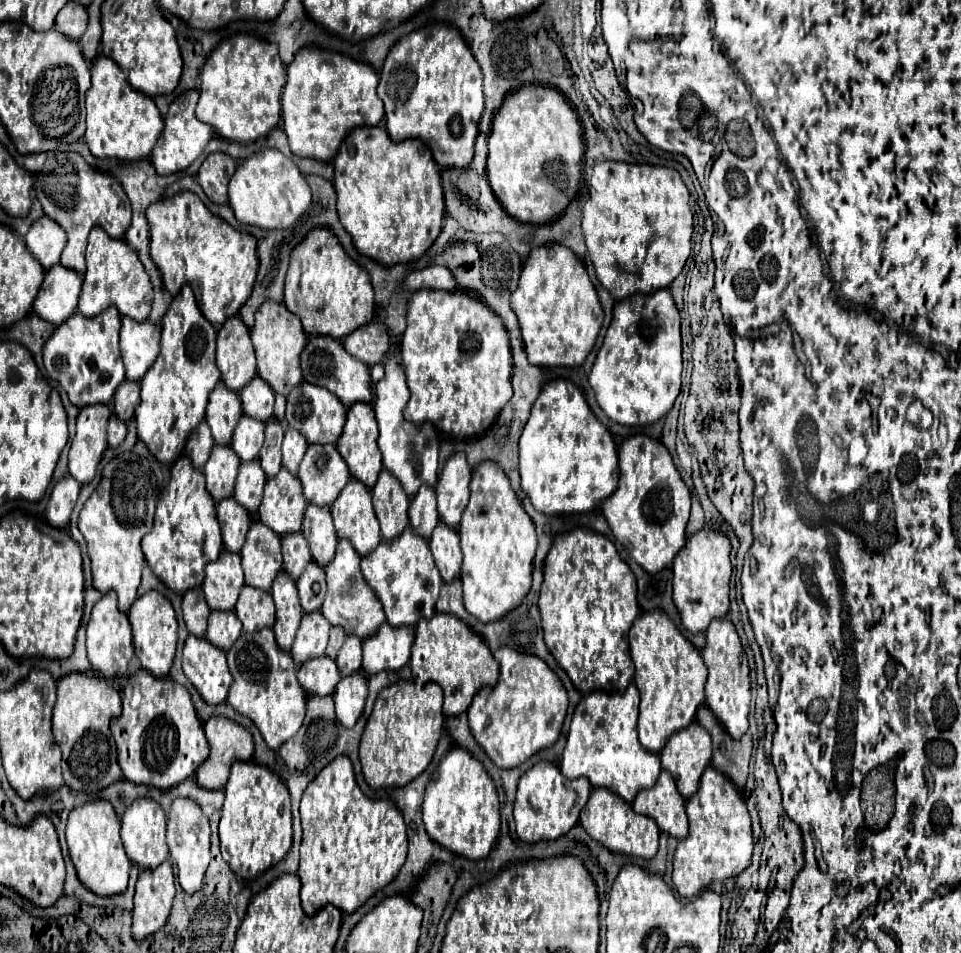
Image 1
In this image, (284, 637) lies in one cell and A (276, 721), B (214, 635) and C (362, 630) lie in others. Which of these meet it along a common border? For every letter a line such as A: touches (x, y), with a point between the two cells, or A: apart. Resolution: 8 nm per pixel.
A: touches (276, 642)
B: apart
C: apart

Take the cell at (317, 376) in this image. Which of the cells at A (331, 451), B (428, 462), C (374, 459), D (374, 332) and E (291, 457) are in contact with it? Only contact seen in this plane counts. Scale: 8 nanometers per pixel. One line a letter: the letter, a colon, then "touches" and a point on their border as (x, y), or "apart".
A: apart
B: touches (372, 392)
C: touches (359, 401)
D: touches (353, 356)
E: apart

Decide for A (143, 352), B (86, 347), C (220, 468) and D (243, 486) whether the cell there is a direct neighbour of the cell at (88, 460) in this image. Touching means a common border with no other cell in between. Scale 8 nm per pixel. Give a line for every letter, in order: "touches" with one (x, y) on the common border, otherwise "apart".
A: apart
B: touches (95, 404)
C: apart
D: apart

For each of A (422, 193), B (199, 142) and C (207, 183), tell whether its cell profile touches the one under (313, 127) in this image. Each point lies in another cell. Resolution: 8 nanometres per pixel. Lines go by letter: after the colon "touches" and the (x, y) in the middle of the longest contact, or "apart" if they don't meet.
A: touches (349, 132)
B: apart
C: apart

